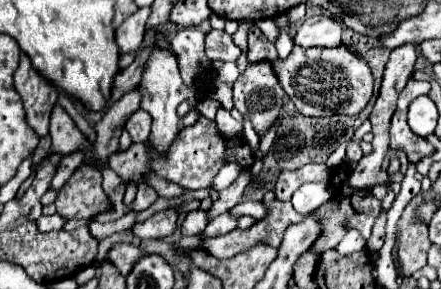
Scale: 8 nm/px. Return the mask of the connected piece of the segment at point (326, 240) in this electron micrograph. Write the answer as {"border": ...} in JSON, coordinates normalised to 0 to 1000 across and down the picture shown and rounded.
{"border":[[[762,581],[762,595],[753,602],[753,644],[762,657],[762,685],[748,685],[744,699],[735,699],[721,727],[712,727],[707,740],[730,768],[730,810],[726,824],[703,851],[703,872],[712,879],[730,879],[735,865],[748,865],[748,858],[762,858],[766,837],[785,817],[789,796],[812,796],[821,810],[821,824],[839,824],[839,803],[844,803],[844,775],[848,775],[848,754],[857,747],[862,734],[862,692],[848,685],[839,671],[834,651],[798,651],[789,637],[789,588],[780,581]]]}

